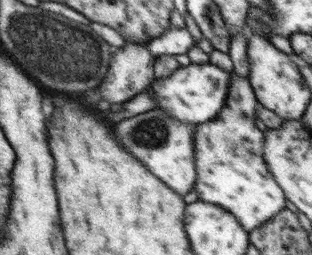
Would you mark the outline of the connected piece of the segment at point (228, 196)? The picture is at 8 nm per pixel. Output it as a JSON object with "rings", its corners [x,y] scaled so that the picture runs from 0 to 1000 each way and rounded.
{"rings":[[[740,282],[740,341],[696,463],[625,502],[625,745],[638,784],[728,816],[798,914],[913,820],[920,792],[843,627],[846,522],[817,490],[827,412],[795,306]]]}

